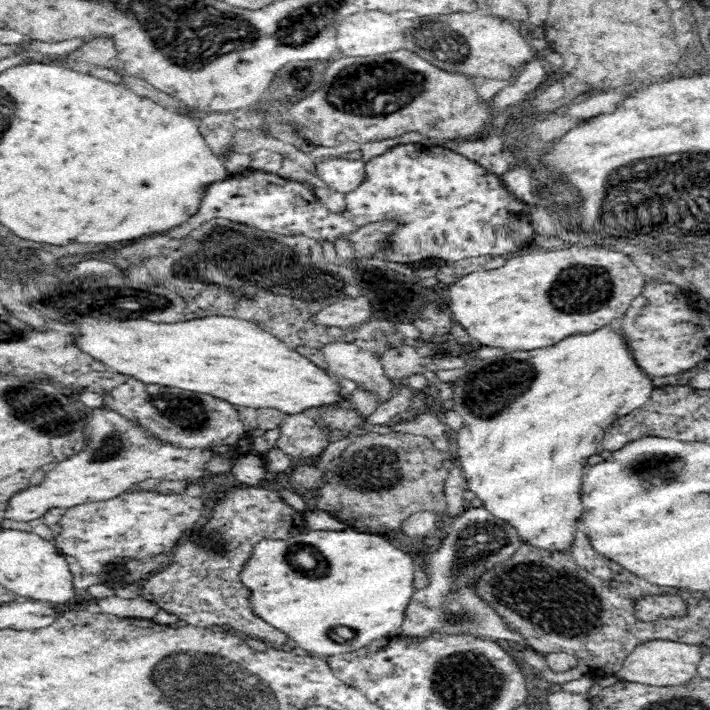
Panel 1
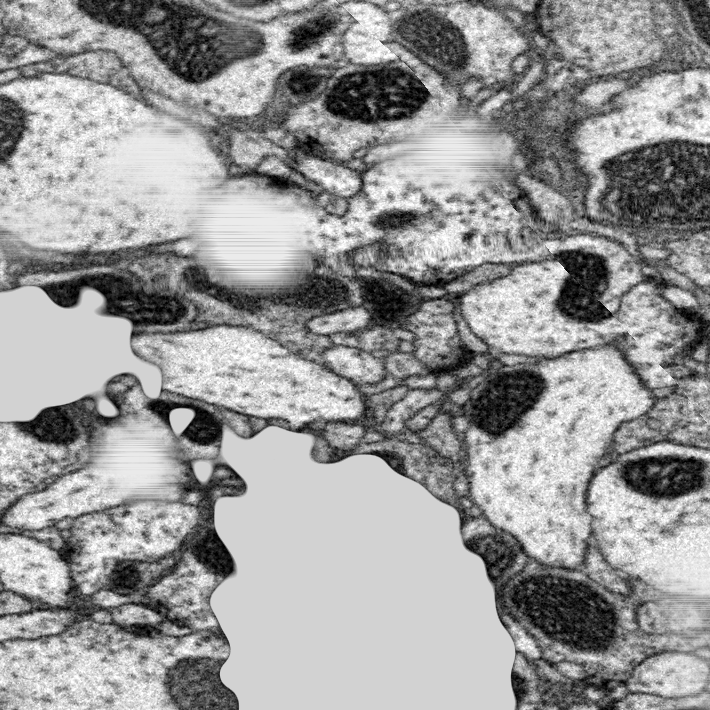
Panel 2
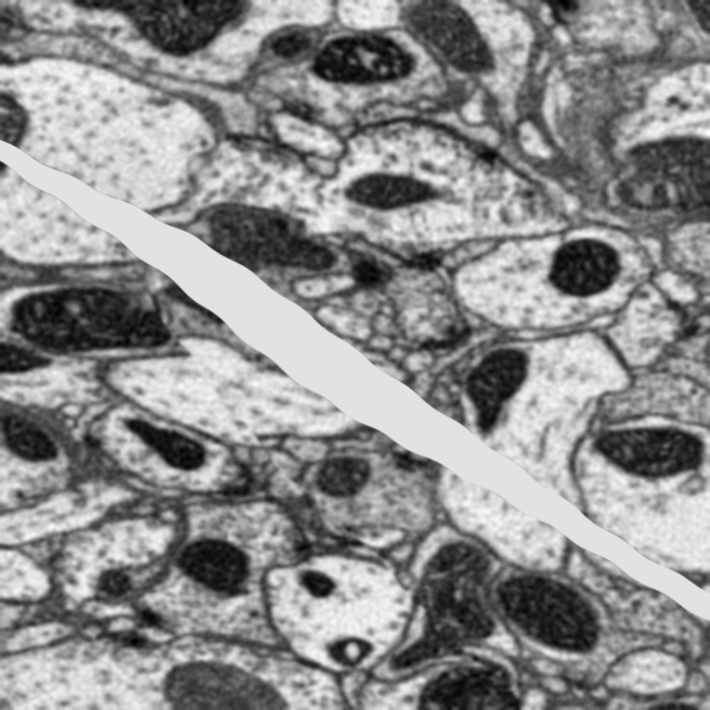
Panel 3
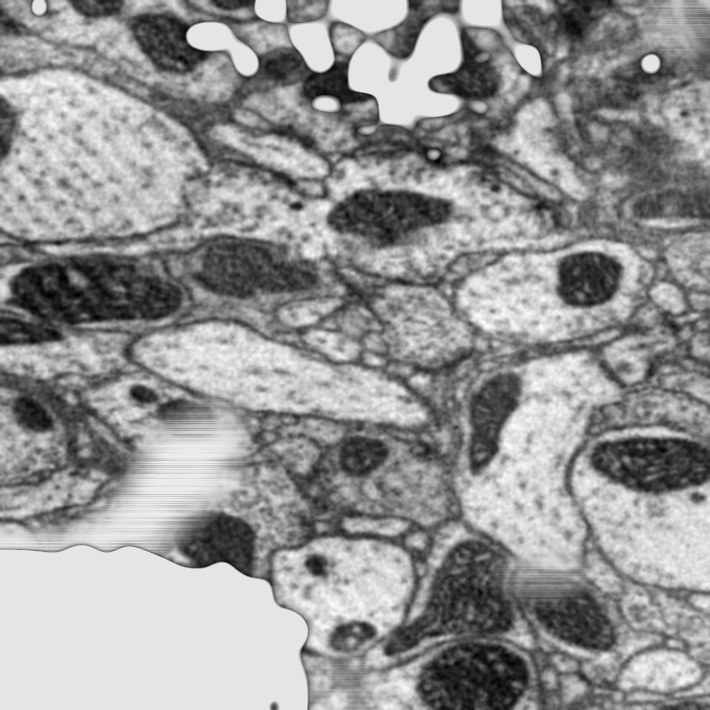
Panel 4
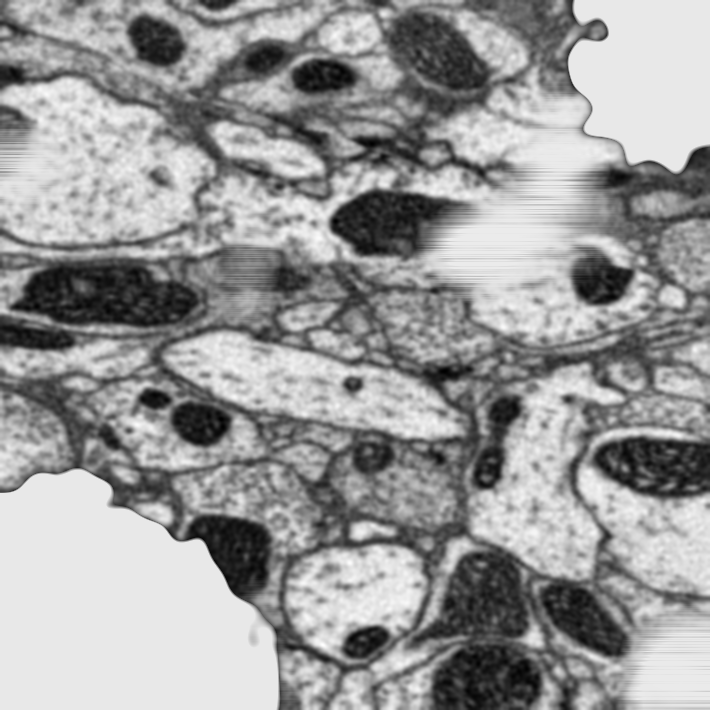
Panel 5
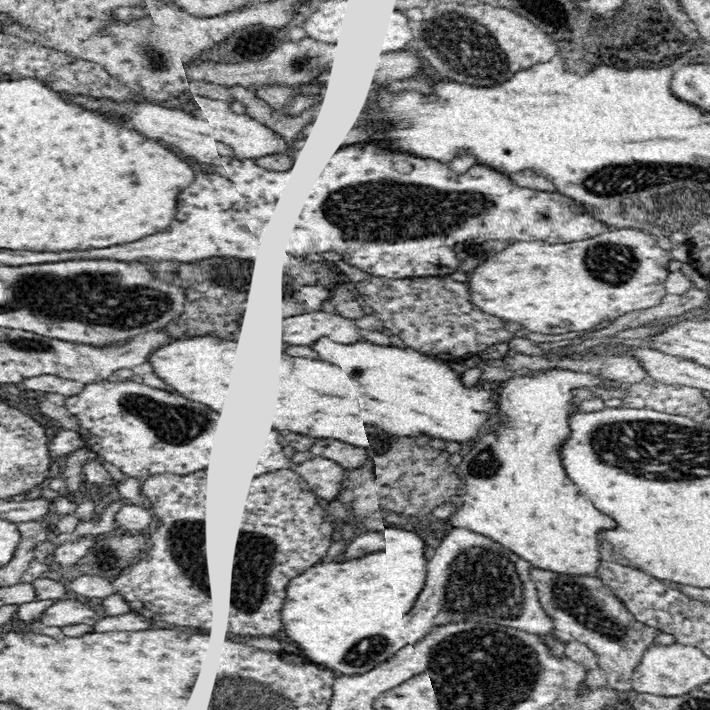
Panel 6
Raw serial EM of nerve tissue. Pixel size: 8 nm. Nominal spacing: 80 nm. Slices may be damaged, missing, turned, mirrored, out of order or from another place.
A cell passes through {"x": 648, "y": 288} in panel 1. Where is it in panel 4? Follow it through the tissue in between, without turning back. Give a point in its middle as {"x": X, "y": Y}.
{"x": 648, "y": 337}

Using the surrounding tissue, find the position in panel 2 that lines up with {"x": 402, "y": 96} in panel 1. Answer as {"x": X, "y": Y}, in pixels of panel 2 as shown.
{"x": 411, "y": 105}

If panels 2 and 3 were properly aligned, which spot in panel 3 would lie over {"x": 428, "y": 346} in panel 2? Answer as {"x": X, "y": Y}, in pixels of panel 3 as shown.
{"x": 420, "y": 317}

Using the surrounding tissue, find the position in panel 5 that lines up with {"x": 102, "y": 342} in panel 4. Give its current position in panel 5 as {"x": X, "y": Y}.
{"x": 114, "y": 347}

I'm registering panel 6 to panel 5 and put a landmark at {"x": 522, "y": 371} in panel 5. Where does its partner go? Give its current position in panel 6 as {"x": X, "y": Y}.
{"x": 523, "y": 358}

